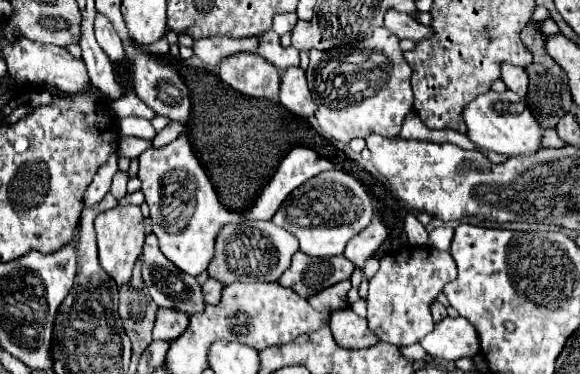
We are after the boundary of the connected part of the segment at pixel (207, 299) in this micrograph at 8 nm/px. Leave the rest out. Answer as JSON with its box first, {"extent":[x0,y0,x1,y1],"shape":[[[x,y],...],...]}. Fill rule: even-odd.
{"extent":[202,279,222,303],"shape":[[[208,279],[204,285],[202,285],[202,297],[204,297],[204,303],[216,303],[220,299],[220,291],[222,291],[222,285],[216,283],[216,279]]]}

